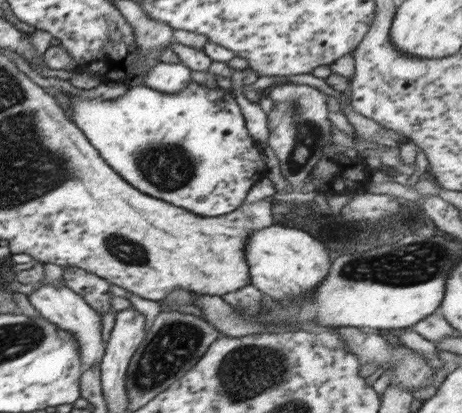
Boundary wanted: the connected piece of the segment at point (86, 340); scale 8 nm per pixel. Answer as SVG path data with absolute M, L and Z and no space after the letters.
M41 285L28 295L28 299L41 317L76 336L82 356L83 372L100 364L100 360L105 354L106 345L103 340L102 318L99 311L89 306L82 296L67 286Z

